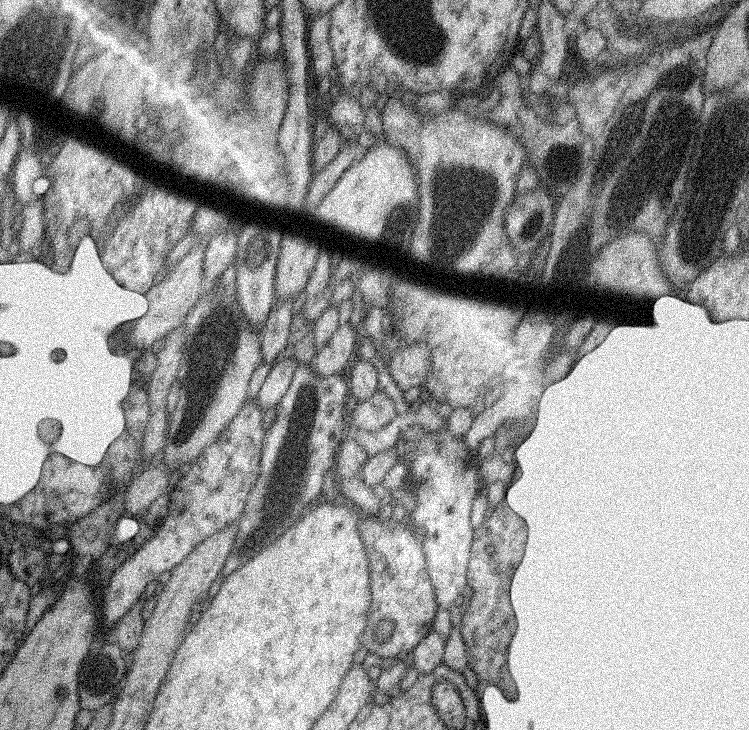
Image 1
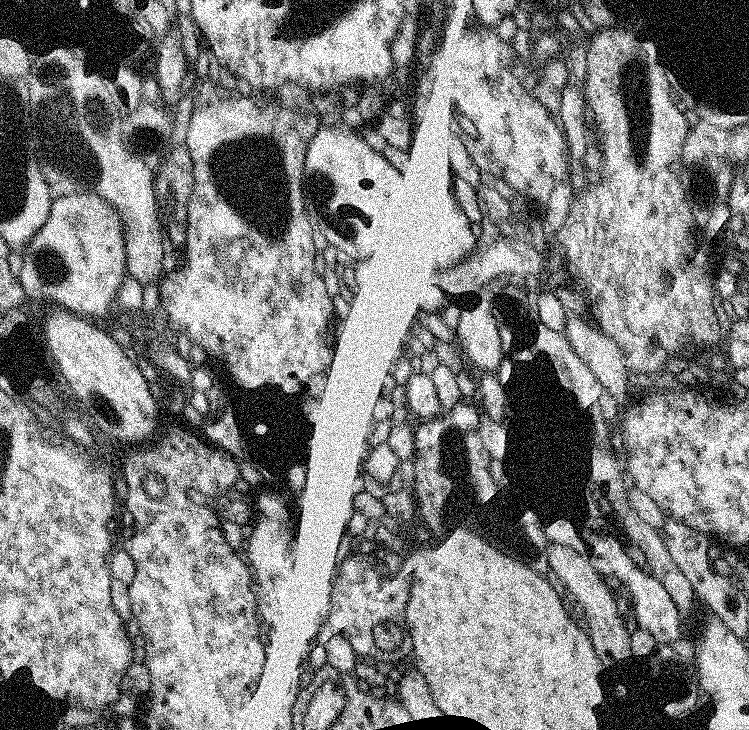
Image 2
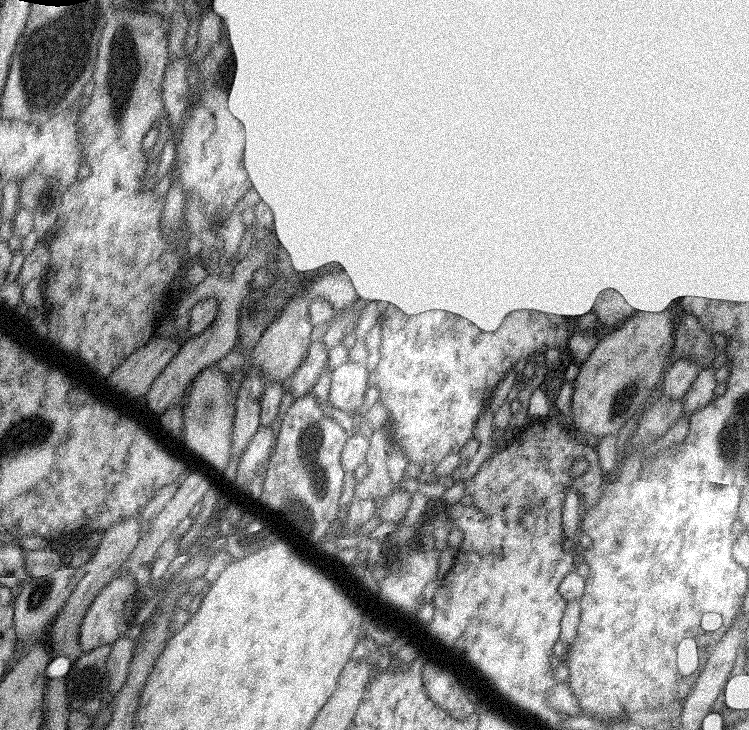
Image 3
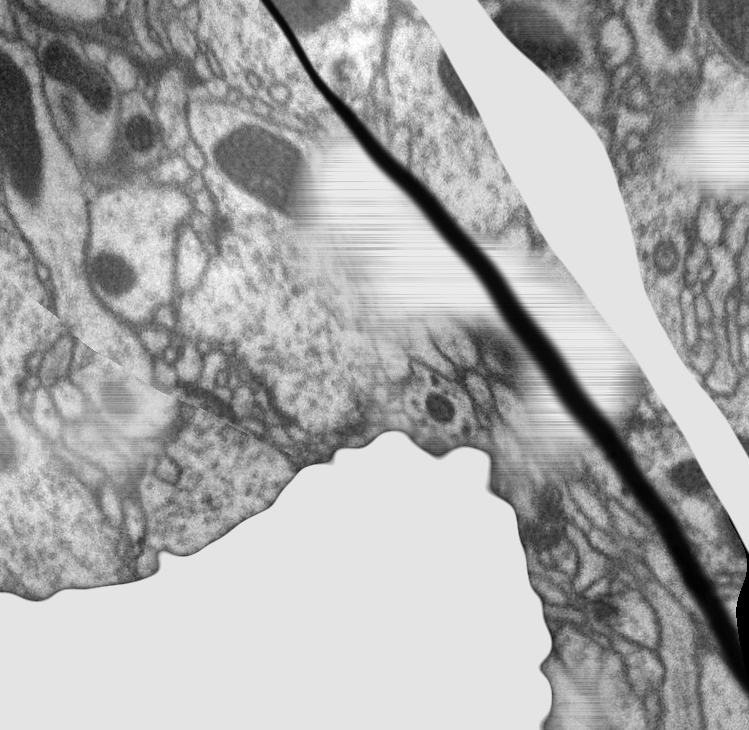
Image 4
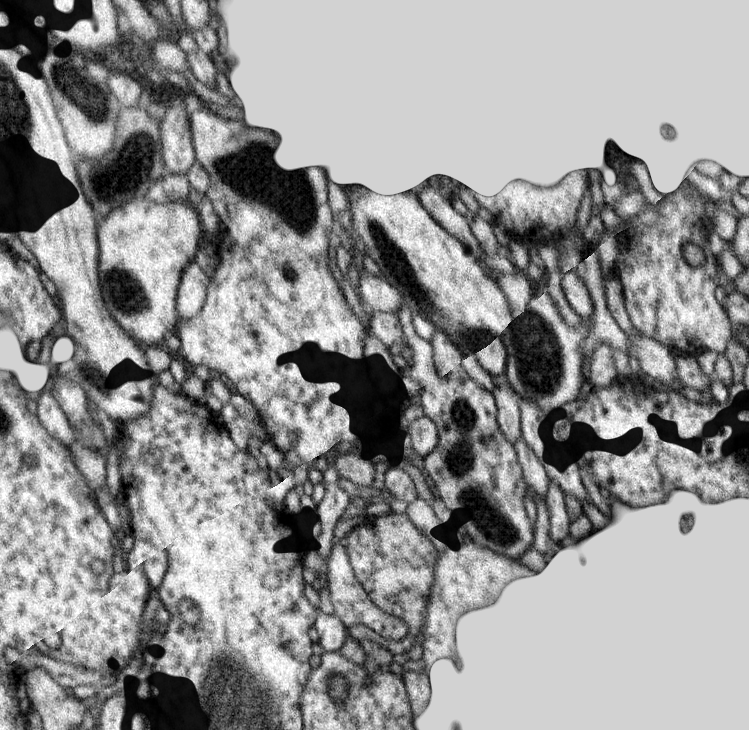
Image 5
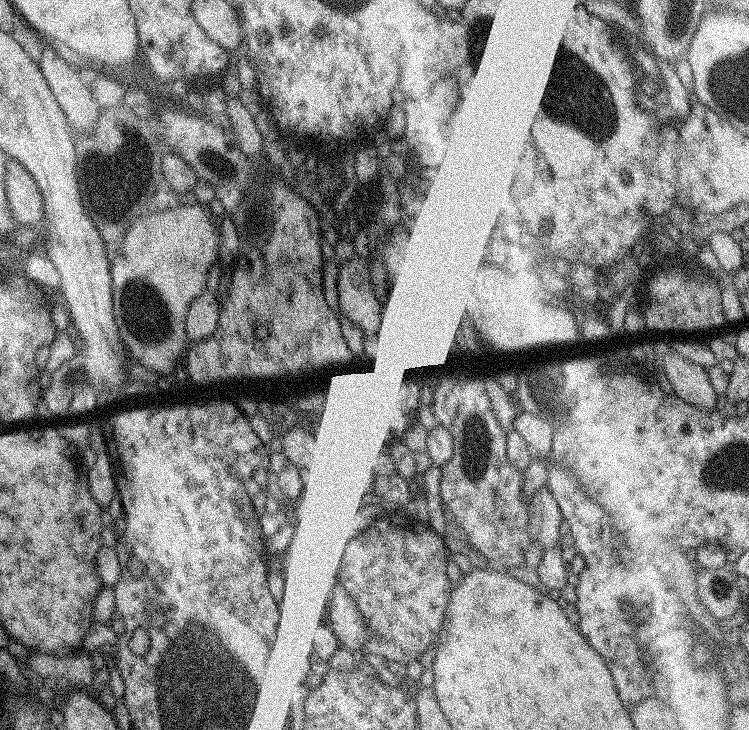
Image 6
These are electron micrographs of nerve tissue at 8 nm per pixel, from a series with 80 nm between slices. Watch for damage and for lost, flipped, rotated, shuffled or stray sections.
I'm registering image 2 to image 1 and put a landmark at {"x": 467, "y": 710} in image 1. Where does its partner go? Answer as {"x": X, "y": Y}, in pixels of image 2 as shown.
{"x": 300, "y": 715}

